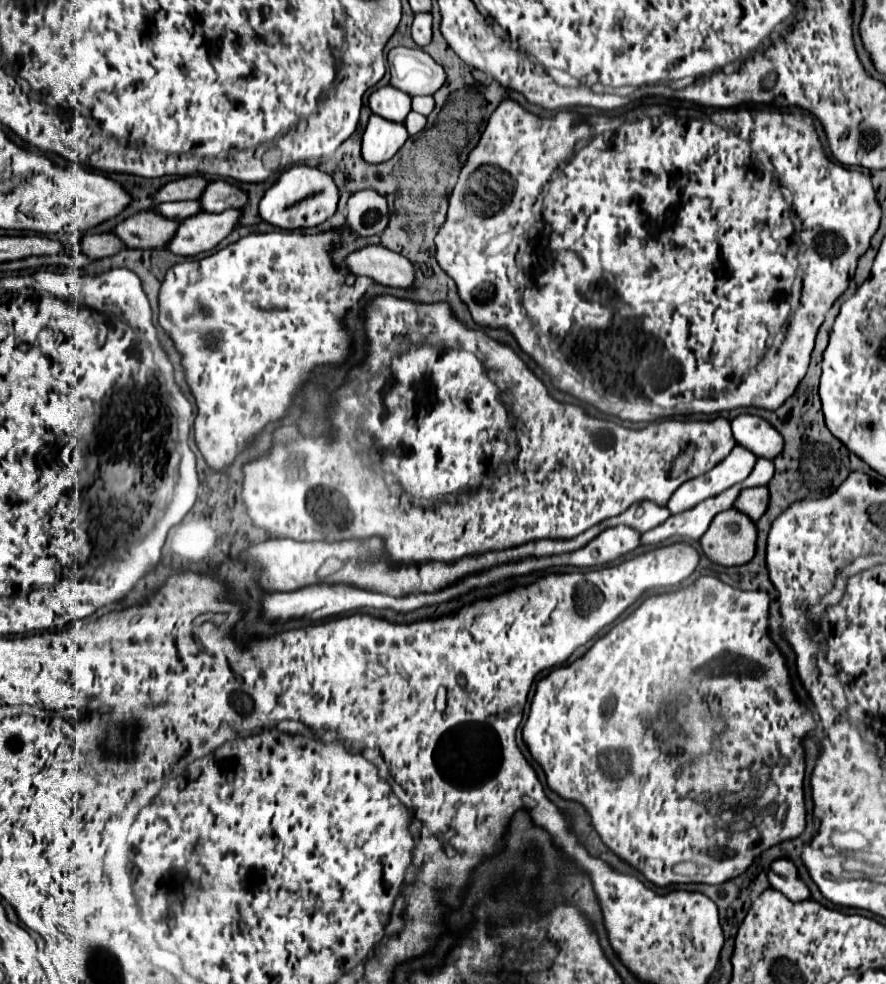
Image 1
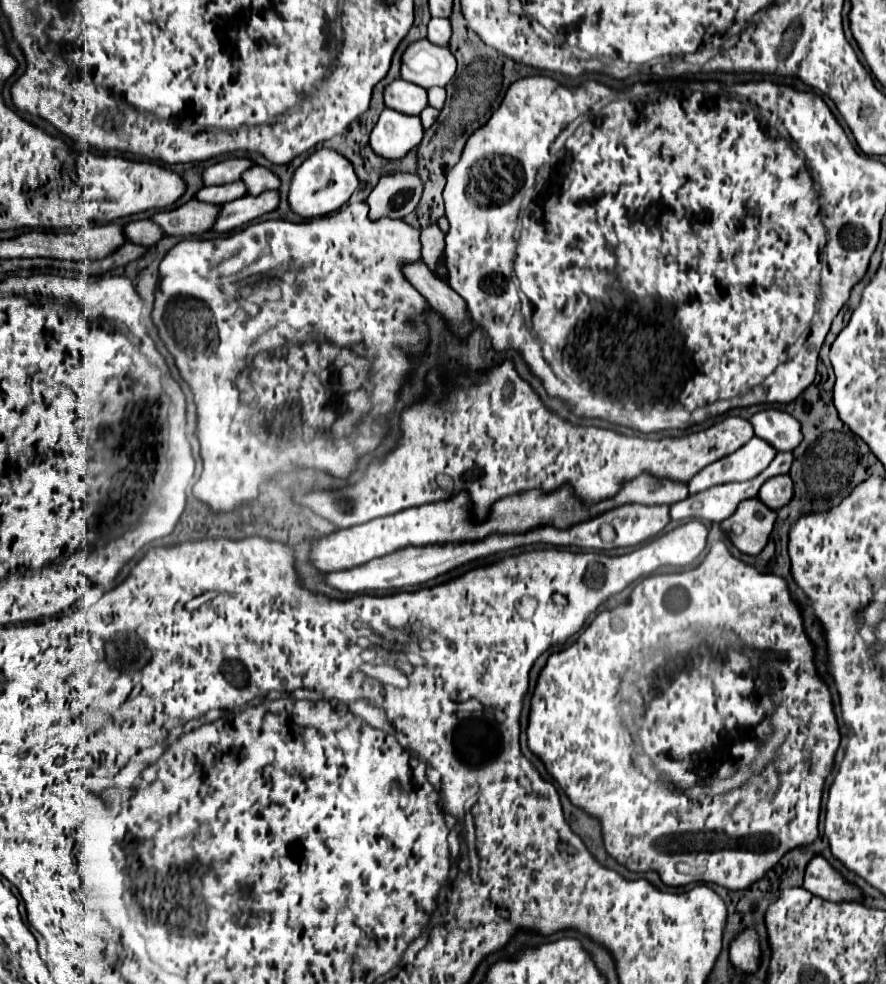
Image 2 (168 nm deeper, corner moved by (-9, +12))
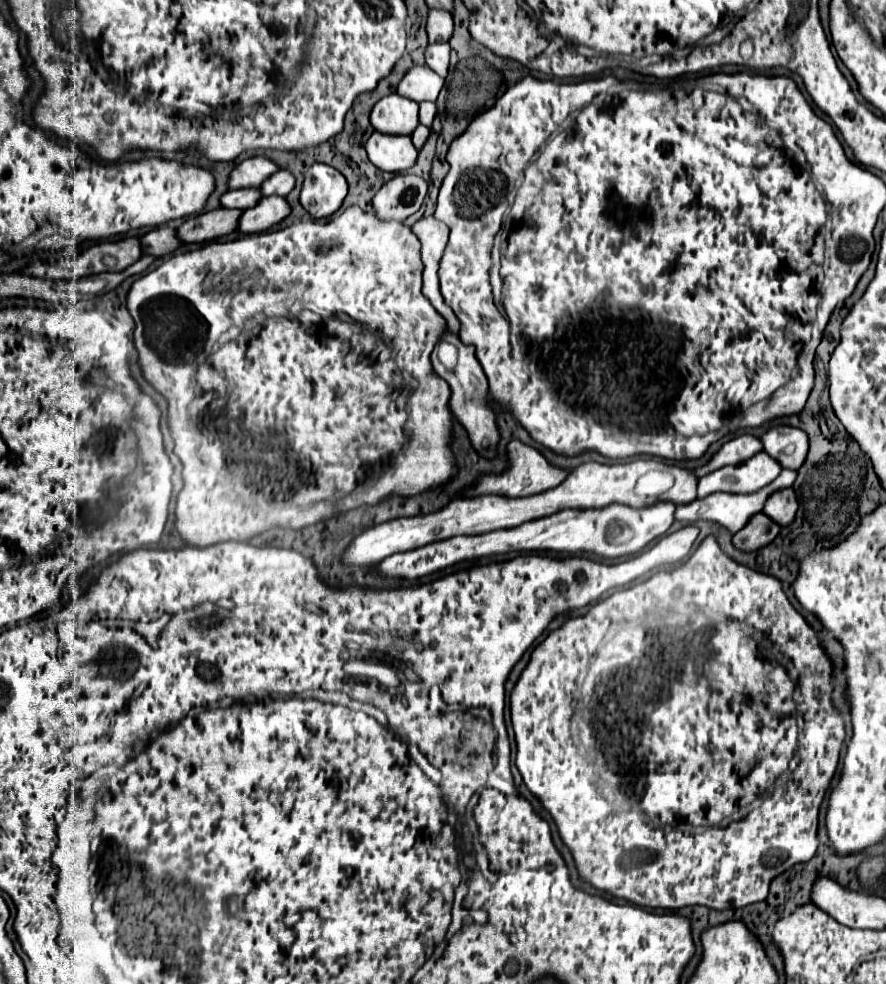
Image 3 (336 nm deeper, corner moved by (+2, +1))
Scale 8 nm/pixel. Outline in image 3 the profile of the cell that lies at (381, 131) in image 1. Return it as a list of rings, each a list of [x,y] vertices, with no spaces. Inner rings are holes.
[[[373,131],[365,143],[369,161],[381,171],[399,173],[413,167],[417,159],[417,149],[411,143],[411,135],[387,135]]]

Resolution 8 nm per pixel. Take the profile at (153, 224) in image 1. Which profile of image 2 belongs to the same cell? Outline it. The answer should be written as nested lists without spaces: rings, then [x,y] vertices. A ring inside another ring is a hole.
[[[190,200],[180,208],[158,212],[156,216],[152,216],[152,220],[162,226],[168,236],[198,236],[212,230],[216,212],[220,212],[220,206],[216,204]]]

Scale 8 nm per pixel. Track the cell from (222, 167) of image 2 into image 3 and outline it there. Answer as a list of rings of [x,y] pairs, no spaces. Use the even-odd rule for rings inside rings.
[[[253,157],[253,159],[245,159],[243,163],[239,163],[227,181],[227,189],[245,189],[245,187],[259,187],[263,179],[267,179],[269,175],[273,175],[277,171],[277,167],[273,167],[273,163],[265,157]]]

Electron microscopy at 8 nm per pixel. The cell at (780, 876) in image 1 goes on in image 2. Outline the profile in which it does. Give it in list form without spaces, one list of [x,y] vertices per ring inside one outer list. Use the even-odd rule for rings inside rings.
[[[822,856],[810,860],[804,876],[804,888],[830,902],[862,902],[864,898],[862,890],[844,880],[844,876]]]

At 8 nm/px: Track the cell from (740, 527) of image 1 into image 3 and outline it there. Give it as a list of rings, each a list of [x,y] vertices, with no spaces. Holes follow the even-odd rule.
[[[757,513],[747,521],[747,525],[743,529],[733,533],[731,543],[735,549],[751,553],[751,551],[757,551],[757,549],[765,547],[767,543],[771,543],[777,537],[777,531],[779,531],[779,525],[775,521],[771,521],[763,513]]]

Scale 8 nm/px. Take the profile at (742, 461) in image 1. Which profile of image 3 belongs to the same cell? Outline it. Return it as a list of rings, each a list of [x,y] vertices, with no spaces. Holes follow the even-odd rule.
[[[765,451],[753,455],[737,467],[721,467],[697,483],[697,499],[703,499],[711,493],[755,493],[761,487],[769,485],[781,471],[781,465],[771,459]]]

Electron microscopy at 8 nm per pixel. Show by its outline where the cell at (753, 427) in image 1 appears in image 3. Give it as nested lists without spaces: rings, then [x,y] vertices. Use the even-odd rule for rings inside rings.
[[[777,425],[767,429],[759,437],[759,441],[763,443],[763,451],[785,469],[801,467],[801,463],[805,461],[805,451],[809,449],[805,431],[789,425]]]

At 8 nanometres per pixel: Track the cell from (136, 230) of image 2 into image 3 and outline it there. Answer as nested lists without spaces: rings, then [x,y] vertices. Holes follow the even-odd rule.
[[[157,227],[145,233],[143,237],[139,237],[139,241],[141,241],[143,253],[153,257],[169,255],[181,245],[181,241],[175,237],[175,229],[169,229],[169,227]]]

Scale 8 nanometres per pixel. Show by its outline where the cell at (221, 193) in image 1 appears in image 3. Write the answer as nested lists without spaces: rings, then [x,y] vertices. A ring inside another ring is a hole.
[[[277,171],[259,185],[259,191],[261,191],[261,197],[269,197],[269,195],[285,197],[293,187],[295,187],[293,175],[289,171]]]

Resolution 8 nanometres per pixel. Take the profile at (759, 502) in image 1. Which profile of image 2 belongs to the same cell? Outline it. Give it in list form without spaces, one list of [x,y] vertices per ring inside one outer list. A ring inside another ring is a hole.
[[[774,476],[772,480],[764,482],[764,486],[760,488],[758,498],[772,510],[782,508],[784,504],[788,504],[788,500],[792,500],[792,478],[790,476]]]

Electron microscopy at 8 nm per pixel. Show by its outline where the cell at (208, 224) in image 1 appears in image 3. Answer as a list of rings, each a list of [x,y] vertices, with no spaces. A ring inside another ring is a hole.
[[[271,195],[269,199],[261,199],[255,207],[245,209],[239,217],[237,231],[239,233],[261,233],[267,231],[269,227],[277,225],[281,219],[289,215],[289,203],[285,197]]]

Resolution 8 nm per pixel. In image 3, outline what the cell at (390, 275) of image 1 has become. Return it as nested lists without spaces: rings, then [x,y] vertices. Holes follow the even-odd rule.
[[[443,331],[443,337],[441,337],[441,339],[453,343],[453,345],[459,349],[459,359],[457,359],[457,365],[455,365],[453,369],[447,369],[439,360],[438,344],[431,355],[433,371],[435,371],[441,379],[445,379],[445,381],[449,383],[449,387],[451,387],[451,401],[449,401],[451,411],[455,413],[457,421],[467,429],[469,439],[471,439],[471,443],[473,443],[475,449],[481,449],[481,441],[483,441],[483,439],[491,439],[491,443],[497,445],[497,437],[499,437],[499,435],[497,435],[495,415],[493,415],[493,411],[491,411],[489,407],[485,407],[485,405],[487,405],[487,395],[489,395],[489,385],[487,385],[485,373],[483,373],[483,369],[481,369],[477,357],[475,357],[475,347],[473,347],[473,345],[465,345],[465,343],[459,339],[459,335],[455,335],[455,333],[451,333],[451,331]]]

